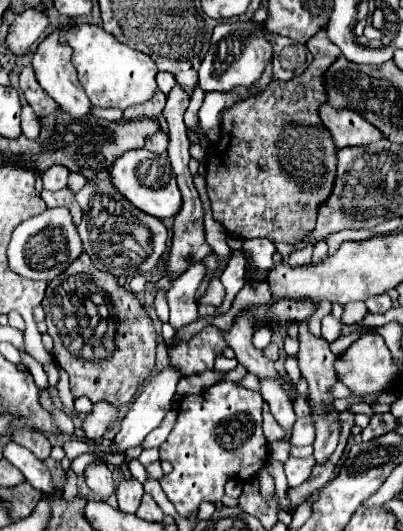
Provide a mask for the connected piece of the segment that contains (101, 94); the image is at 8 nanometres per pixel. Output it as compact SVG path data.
M73 25L69 33L63 37L67 45L73 47L73 65L77 69L79 81L89 97L89 101L97 107L117 107L125 109L131 105L139 105L149 101L155 91L155 61L137 49L131 49L119 43L111 33L107 33L99 25Z

